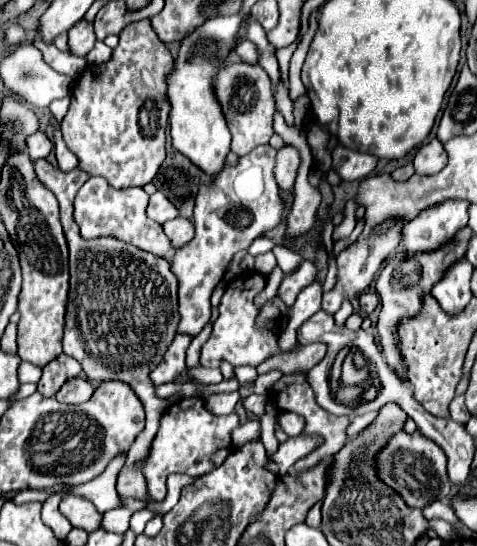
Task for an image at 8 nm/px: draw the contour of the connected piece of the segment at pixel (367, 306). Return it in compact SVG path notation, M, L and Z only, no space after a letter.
M365 292L365 294L361 294L359 296L359 304L361 304L361 312L365 314L365 316L369 316L375 308L377 308L377 294L373 294L373 292Z

